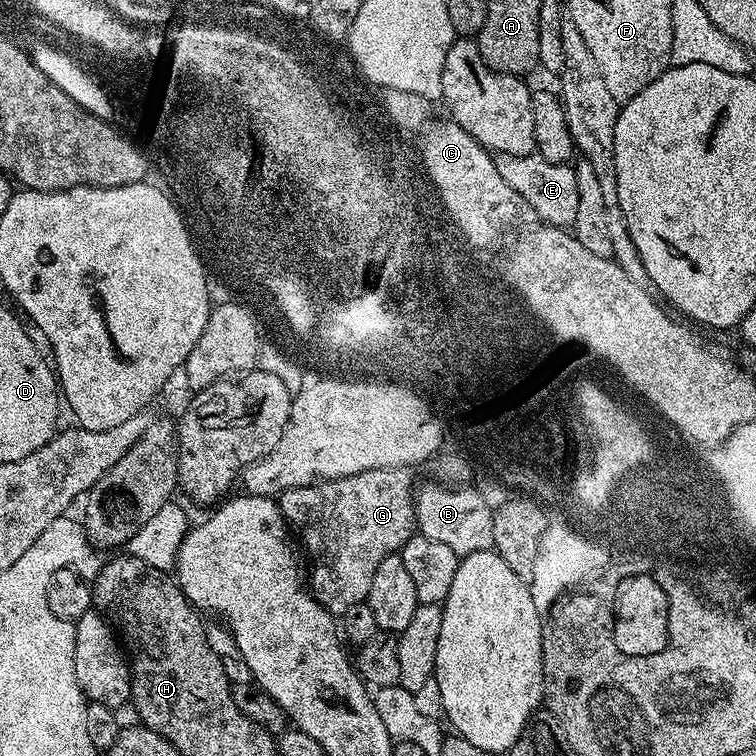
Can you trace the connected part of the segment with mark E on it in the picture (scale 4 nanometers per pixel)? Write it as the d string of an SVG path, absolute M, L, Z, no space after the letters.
M538 154L530 156L501 156L495 157L498 174L503 180L518 190L525 205L537 216L537 221L553 228L567 229L574 222L574 214L578 212L578 178L572 164L555 164L546 162Z

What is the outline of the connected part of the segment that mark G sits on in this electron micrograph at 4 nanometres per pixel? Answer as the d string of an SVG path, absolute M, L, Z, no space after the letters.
M379 468L337 480L322 480L319 484L291 488L280 493L278 503L284 523L295 535L296 532L300 535L312 559L310 591L333 618L346 614L350 606L367 601L374 574L382 564L382 558L397 555L404 543L417 531L412 474L412 468Z

